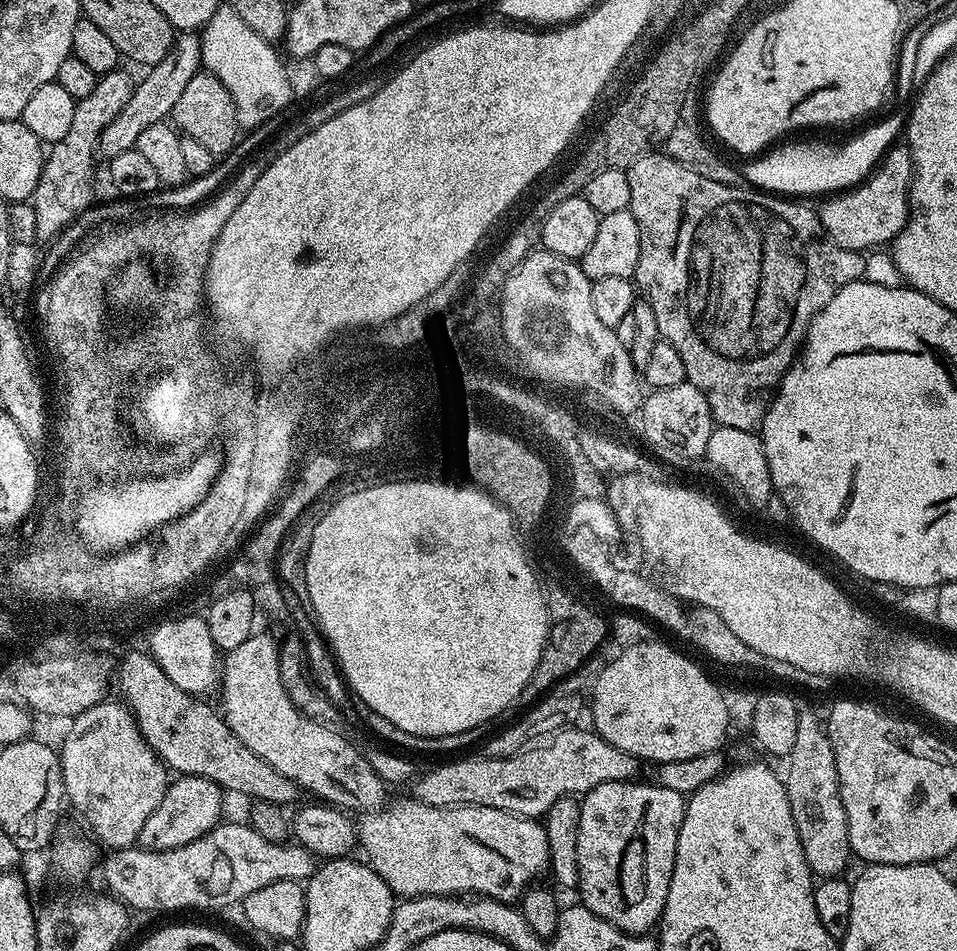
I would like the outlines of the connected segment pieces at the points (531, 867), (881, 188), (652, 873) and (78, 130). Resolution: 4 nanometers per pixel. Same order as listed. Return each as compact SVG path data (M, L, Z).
M415 798L400 800L393 808L381 807L379 810L372 810L367 813L364 821L358 824L358 844L368 857L367 863L376 873L388 884L388 889L397 897L411 898L413 896L462 896L471 894L473 896L489 896L495 900L501 900L507 904L519 901L540 875L549 871L548 866L548 843L546 842L546 830L539 819L531 816L519 816L506 810L498 810L490 806L478 806L477 804L455 804L453 808L442 806L430 806L426 802Z
M893 146L884 154L867 180L854 188L827 197L818 215L824 233L838 246L851 252L867 253L891 245L908 221L908 191L912 188L912 156L907 147Z
M611 780L605 784L594 786L594 790L583 793L580 800L580 821L578 822L578 874L580 883L578 885L579 903L585 904L598 918L610 922L615 928L621 928L629 934L648 934L660 923L660 915L664 913L666 906L666 894L670 890L670 878L674 874L674 862L678 850L678 834L684 817L685 797L679 796L674 790L661 788L655 782L640 784L641 782L629 782L627 780Z
M123 70L105 72L86 94L86 98L76 101L74 123L66 138L51 145L44 161L40 181L30 201L34 215L34 226L46 226L48 238L55 238L73 221L85 215L93 207L92 202L92 159L97 159L99 138L106 126L130 101L134 80Z

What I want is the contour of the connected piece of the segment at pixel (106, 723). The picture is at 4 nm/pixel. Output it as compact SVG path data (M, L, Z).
M112 698L105 699L70 721L71 728L66 734L66 740L58 749L67 803L70 808L72 804L73 810L88 823L89 830L93 832L91 835L101 845L104 843L105 849L131 848L136 844L146 818L154 814L158 802L162 802L166 794L170 783L169 769L146 742L140 727L136 725L136 717L123 702L115 704Z

